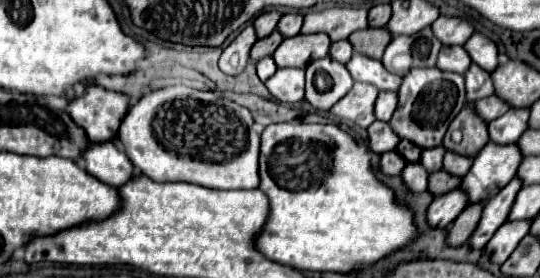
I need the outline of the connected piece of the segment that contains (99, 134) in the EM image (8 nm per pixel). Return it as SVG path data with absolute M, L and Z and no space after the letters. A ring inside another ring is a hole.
M87 85L81 97L69 99L69 117L85 129L87 137L103 143L117 135L121 117L127 111L127 97L97 85Z

